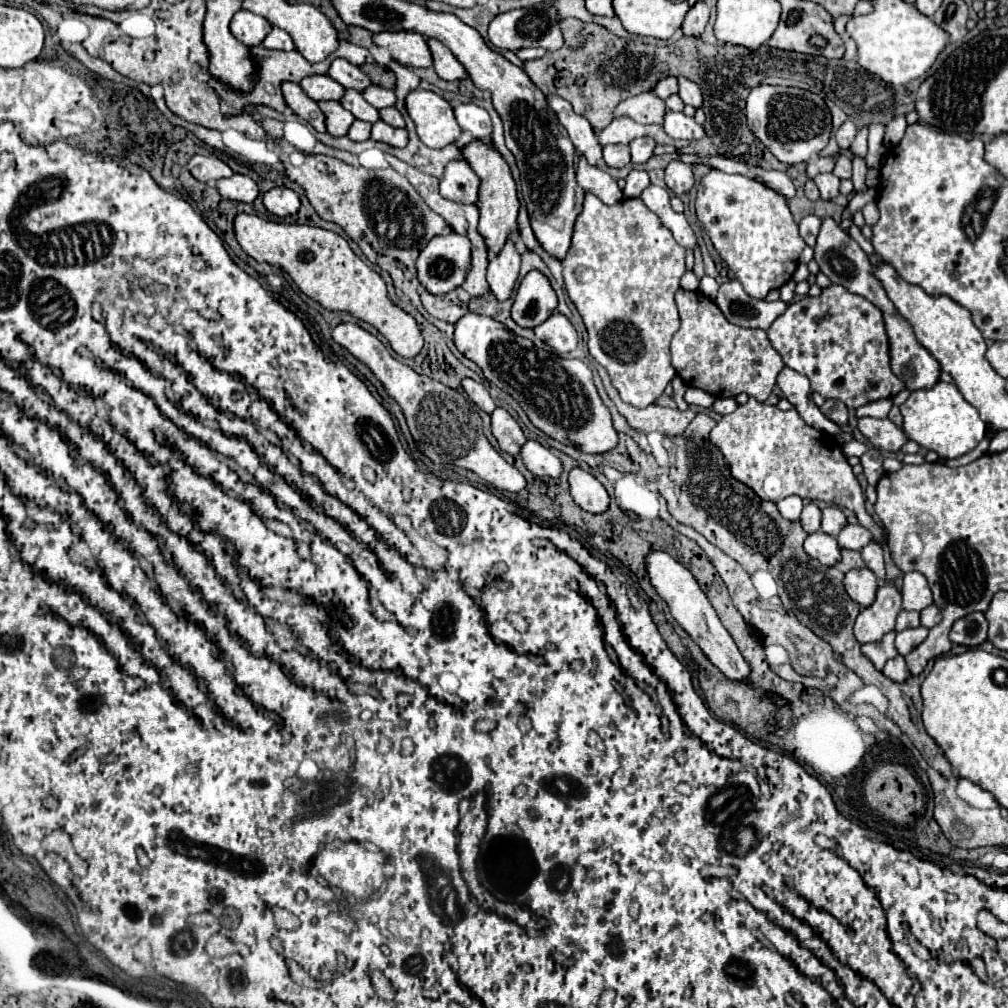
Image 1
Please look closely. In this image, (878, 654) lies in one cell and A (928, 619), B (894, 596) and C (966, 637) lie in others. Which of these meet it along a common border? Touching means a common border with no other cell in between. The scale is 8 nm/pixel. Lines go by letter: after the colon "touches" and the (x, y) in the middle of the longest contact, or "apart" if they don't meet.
A: apart
B: touches (879, 640)
C: apart

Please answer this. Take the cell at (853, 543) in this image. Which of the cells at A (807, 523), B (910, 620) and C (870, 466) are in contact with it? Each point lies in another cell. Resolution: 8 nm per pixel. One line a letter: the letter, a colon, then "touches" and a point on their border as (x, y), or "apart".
A: apart
B: apart
C: apart

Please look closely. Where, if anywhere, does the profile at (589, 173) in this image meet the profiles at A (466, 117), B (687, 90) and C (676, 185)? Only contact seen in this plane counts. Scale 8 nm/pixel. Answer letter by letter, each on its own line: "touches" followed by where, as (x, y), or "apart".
A: apart
B: apart
C: apart

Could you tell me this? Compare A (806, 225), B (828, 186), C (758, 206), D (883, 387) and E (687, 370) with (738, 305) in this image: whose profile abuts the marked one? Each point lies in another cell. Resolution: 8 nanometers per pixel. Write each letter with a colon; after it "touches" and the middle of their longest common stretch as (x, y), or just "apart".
A: apart
B: apart
C: touches (747, 292)
D: touches (777, 317)
E: touches (734, 323)

